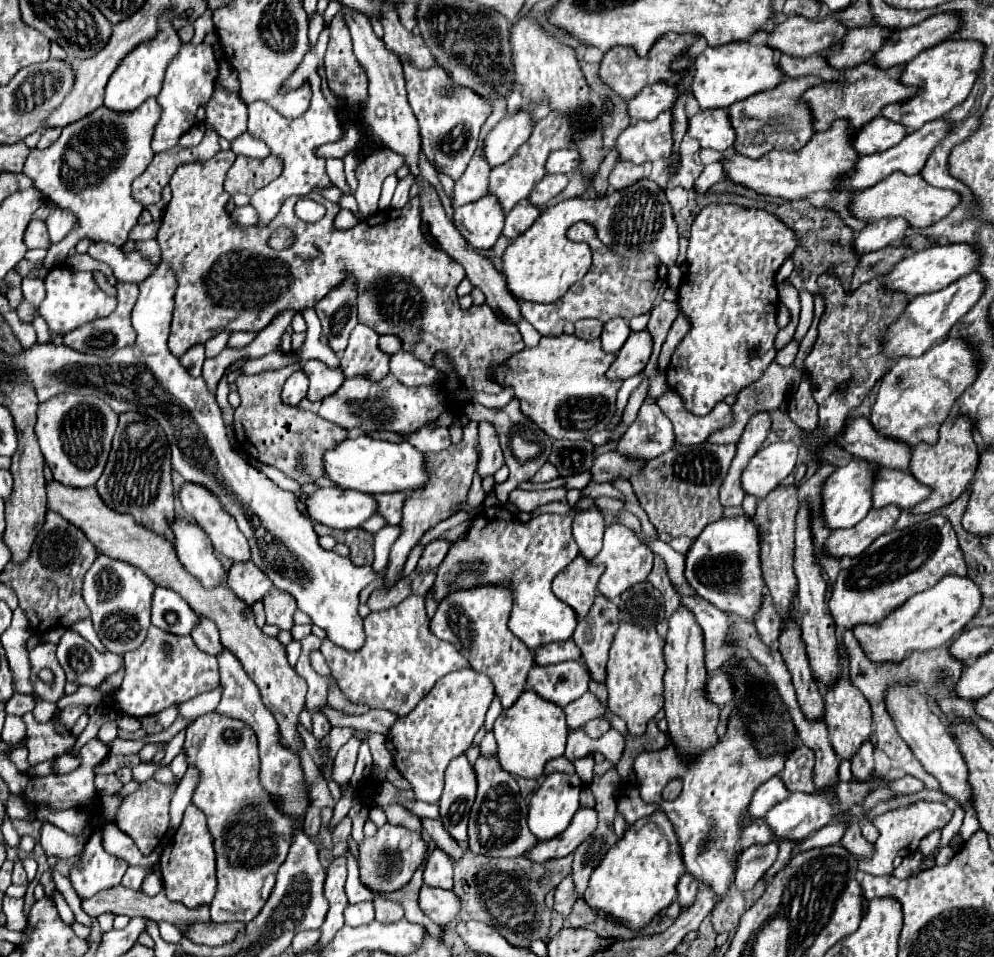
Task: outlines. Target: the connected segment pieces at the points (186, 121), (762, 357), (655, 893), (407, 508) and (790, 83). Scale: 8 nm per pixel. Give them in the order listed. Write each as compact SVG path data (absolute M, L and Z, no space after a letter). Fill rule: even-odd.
M186 43L182 45L178 57L168 65L164 85L160 95L156 97L162 105L162 117L156 125L152 149L154 151L166 151L172 149L180 135L192 129L192 125L202 123L206 119L206 103L210 101L214 93L214 79L218 75L218 63L214 59L214 49L208 43L202 43L198 47Z
M710 203L706 205L692 223L690 245L686 253L688 271L682 277L680 285L680 309L690 317L692 329L676 347L672 361L666 369L668 385L682 399L688 411L696 415L706 415L712 407L722 401L726 395L736 395L742 387L758 381L766 371L768 363L774 359L774 337L778 333L776 309L778 309L778 291L776 291L776 271L796 249L794 231L788 225L782 225L778 217L764 209L748 209L740 205ZM758 347L758 359L748 359L748 349Z
M658 809L650 817L630 825L622 839L608 849L606 857L590 875L584 899L592 907L614 915L626 927L642 929L658 911L676 899L676 885L682 873L686 873L686 867L682 849L678 849L678 837L674 837L674 825L670 825L666 813Z
M470 421L464 427L462 441L452 443L446 451L426 453L426 461L428 461L430 481L426 483L426 487L408 493L408 499L404 503L404 517L402 517L402 523L400 523L402 535L398 537L398 541L394 543L394 547L390 551L388 573L386 573L386 587L392 587L398 581L398 575L400 575L404 563L406 563L406 557L408 557L410 549L418 543L418 539L424 535L424 531L434 527L438 521L448 519L454 513L454 509L460 503L466 501L466 493L470 489L472 475L474 475L476 463L478 463L478 423Z
M786 77L776 89L756 93L746 101L738 101L730 105L728 109L730 119L736 129L734 149L750 159L758 159L774 149L786 149L786 151L802 149L802 145L806 145L806 141L810 141L814 133L812 113L808 105L802 101L802 93L818 83L820 83L818 77L798 77L798 79Z

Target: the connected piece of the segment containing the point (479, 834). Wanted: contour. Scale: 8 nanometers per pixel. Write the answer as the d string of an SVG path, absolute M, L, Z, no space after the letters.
M480 755L474 763L478 777L478 793L472 805L470 823L468 823L468 845L474 853L482 853L488 857L516 857L528 853L538 839L530 833L526 825L528 805L520 797L518 783L510 773L500 769L498 759L494 755Z

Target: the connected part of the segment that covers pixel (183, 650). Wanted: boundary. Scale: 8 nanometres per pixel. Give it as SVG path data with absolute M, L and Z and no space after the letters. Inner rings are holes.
M152 625L148 629L146 641L138 649L126 653L126 677L120 689L112 697L108 697L102 707L122 715L148 717L170 707L172 703L184 703L200 693L212 691L218 685L220 685L220 675L218 675L216 657L202 653L194 645L194 641L190 641L190 635L166 633ZM164 643L170 643L170 655L162 651Z

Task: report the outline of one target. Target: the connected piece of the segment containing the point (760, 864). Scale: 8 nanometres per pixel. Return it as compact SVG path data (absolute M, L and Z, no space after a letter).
M766 843L766 845L750 845L748 849L742 851L740 859L738 859L738 871L736 871L736 879L734 885L740 891L748 891L752 889L760 877L774 865L778 857L778 843Z

